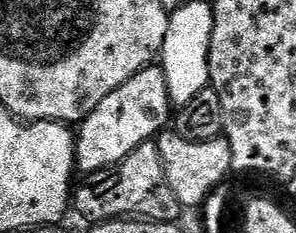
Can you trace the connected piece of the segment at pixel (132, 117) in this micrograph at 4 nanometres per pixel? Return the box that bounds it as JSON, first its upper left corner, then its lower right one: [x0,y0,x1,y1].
[75,65,173,175]

